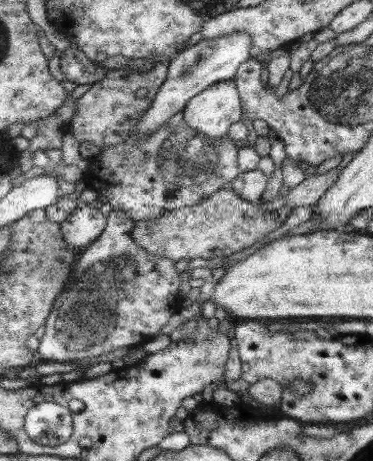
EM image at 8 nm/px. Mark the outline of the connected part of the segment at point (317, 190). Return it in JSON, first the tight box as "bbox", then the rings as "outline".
{"bbox":[285,165,343,208],"outline":[[[343,165],[323,174],[313,174],[307,177],[299,186],[290,190],[285,197],[285,206],[297,208],[314,205],[335,184],[335,179],[341,174],[342,168]]]}

